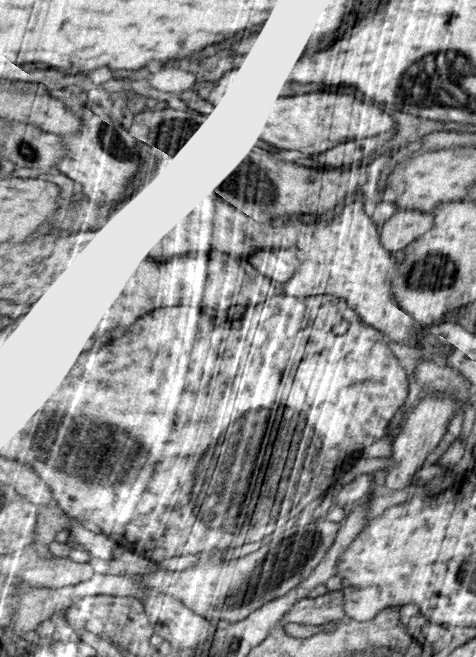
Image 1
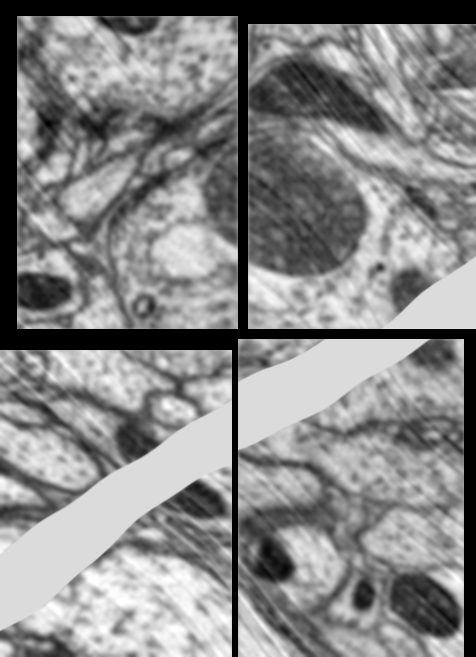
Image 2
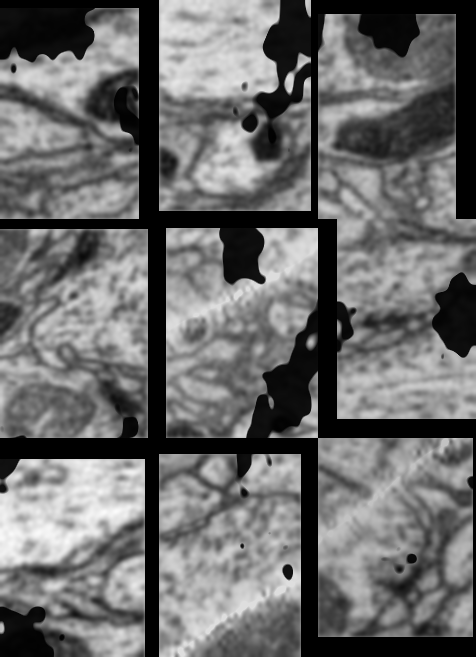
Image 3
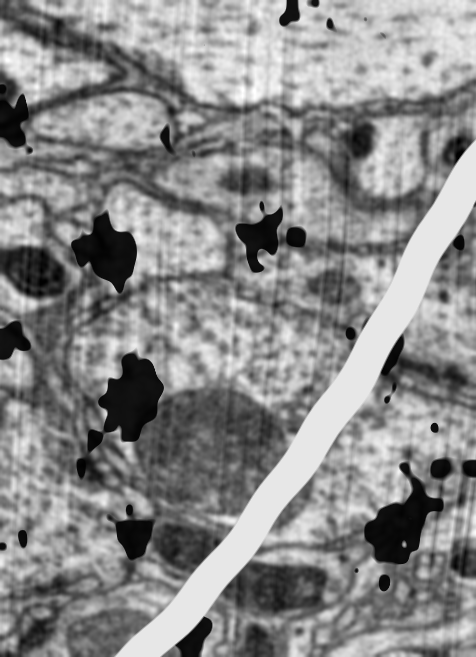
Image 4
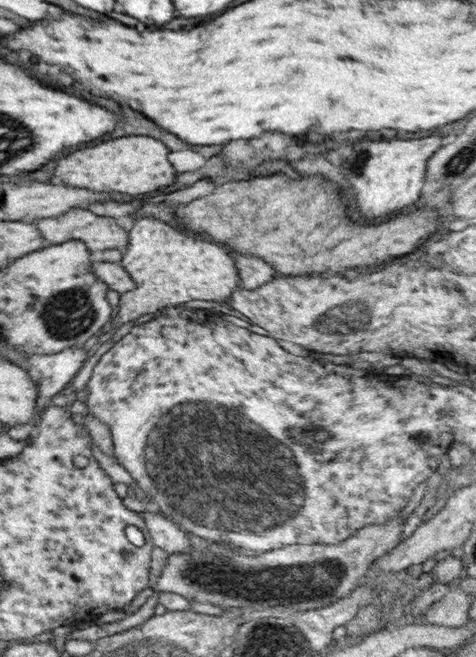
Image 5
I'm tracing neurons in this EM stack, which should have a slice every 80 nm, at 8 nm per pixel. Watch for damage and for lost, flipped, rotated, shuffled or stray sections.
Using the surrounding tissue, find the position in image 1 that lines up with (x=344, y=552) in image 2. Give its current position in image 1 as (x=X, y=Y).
(x=58, y=176)

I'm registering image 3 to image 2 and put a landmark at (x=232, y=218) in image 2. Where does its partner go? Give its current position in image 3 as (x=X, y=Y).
(x=283, y=609)

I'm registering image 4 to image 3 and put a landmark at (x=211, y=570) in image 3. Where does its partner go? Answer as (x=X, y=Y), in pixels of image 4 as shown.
(x=240, y=346)

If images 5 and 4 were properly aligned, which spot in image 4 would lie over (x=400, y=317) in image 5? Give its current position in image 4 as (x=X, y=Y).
(x=419, y=324)

